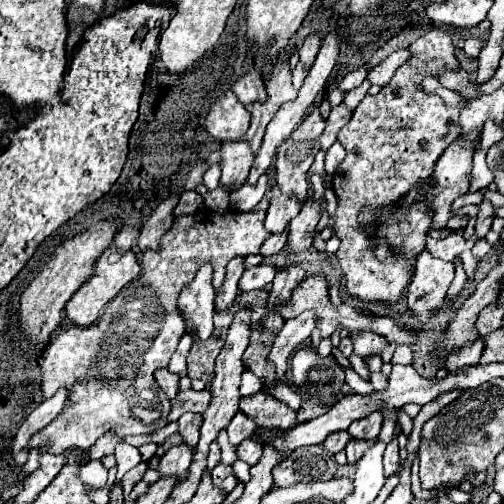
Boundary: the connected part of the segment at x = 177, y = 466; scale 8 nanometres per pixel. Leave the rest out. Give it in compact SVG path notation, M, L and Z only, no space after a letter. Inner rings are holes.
M185 443L173 445L161 457L157 471L161 473L161 477L175 477L175 483L179 483L179 479L183 479L183 475L187 473L191 459L193 459L193 451Z

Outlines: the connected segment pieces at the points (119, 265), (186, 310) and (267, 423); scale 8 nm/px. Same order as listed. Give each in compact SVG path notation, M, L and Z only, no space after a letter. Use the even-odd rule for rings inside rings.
M103 251L103 253L99 255L99 259L95 261L93 275L91 275L91 277L75 291L75 295L67 301L67 307L65 307L67 319L69 319L71 323L79 325L79 327L91 325L91 323L99 317L101 307L103 307L107 301L111 301L111 299L119 293L119 289L121 289L123 285L127 285L133 277L137 277L139 271L141 271L141 267L139 267L137 257L135 257L133 251L127 251L127 253L119 255L117 261L111 261L109 255L111 255L111 251Z
M201 265L193 283L181 291L177 301L183 319L193 325L197 341L207 341L213 333L215 291L211 285L211 275L213 275L211 265Z
M263 391L243 397L239 409L261 429L291 429L297 425L297 413Z

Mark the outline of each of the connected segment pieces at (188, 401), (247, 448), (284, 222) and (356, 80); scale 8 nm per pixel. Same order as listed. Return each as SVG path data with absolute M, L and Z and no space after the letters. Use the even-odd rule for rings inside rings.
M203 389L203 391L183 391L179 393L173 401L171 401L171 413L169 413L169 421L177 421L185 411L193 411L193 413L203 413L207 411L211 403L211 391Z
M245 439L243 443L237 445L237 457L249 465L255 465L259 461L261 451L263 451L263 443L255 439Z
M277 187L273 189L273 197L271 197L271 205L267 209L267 219L265 219L265 227L271 235L283 233L283 229L291 223L291 219L301 211L301 203L295 197L287 197L283 195Z
M359 67L359 69L355 69L355 71L351 71L351 73L347 73L347 75L343 77L343 81L339 83L339 89L341 89L343 93L347 93L347 91L359 87L365 77L367 77L367 67Z

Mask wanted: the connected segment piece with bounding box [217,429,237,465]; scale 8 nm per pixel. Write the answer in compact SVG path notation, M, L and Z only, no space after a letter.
M225 429L219 433L217 443L221 445L221 461L223 461L223 463L231 465L233 461L237 461L237 457L235 457L235 447L229 443L229 439L227 439L227 431L225 431Z

